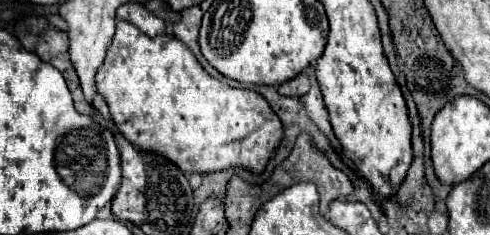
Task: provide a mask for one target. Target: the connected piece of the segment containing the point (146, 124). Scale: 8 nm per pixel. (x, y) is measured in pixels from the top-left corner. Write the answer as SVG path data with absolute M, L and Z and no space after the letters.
M123 19L117 21L115 27L117 29L107 49L105 63L99 67L95 81L99 95L109 105L117 129L127 135L135 147L157 153L161 151L161 155L171 159L185 173L211 173L231 165L241 165L255 173L265 169L271 151L283 137L283 125L261 93L237 89L211 77L195 55L187 51L187 47L183 47L183 43L179 43L179 39L173 35L161 33L157 37L149 37L133 23Z

